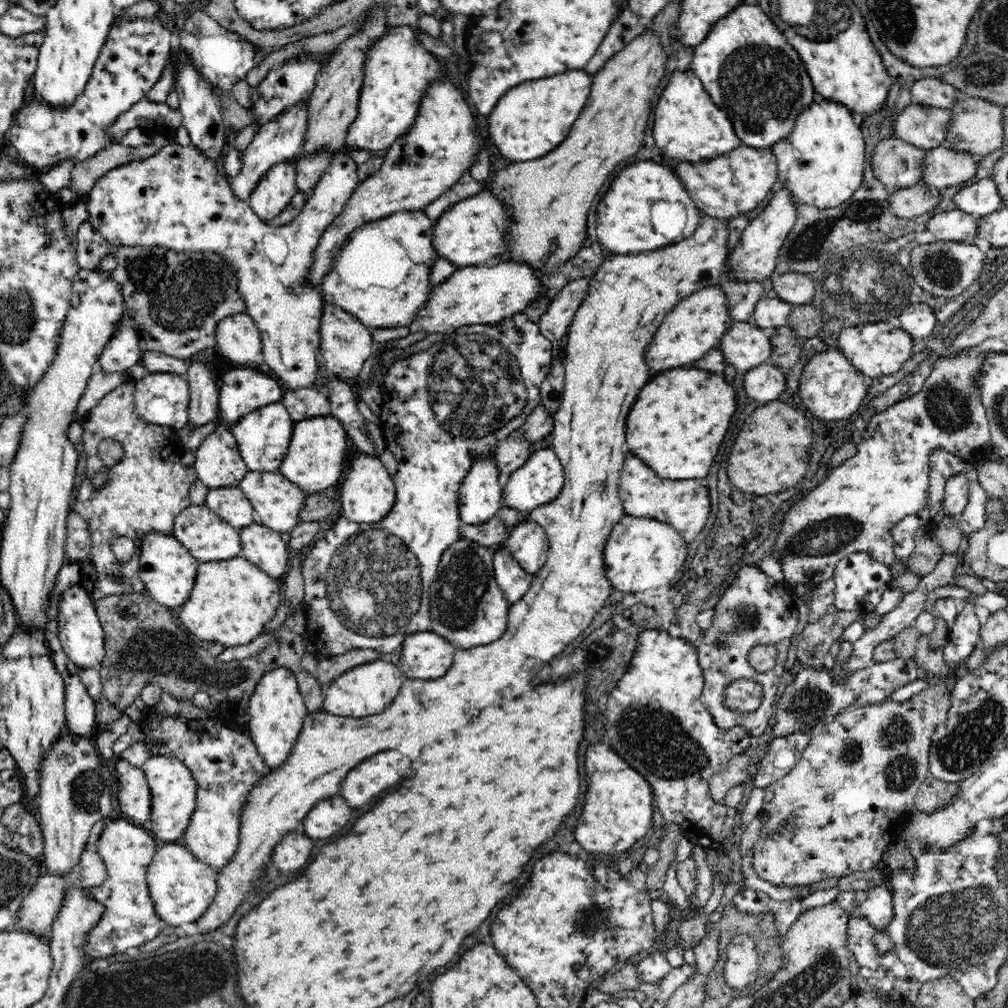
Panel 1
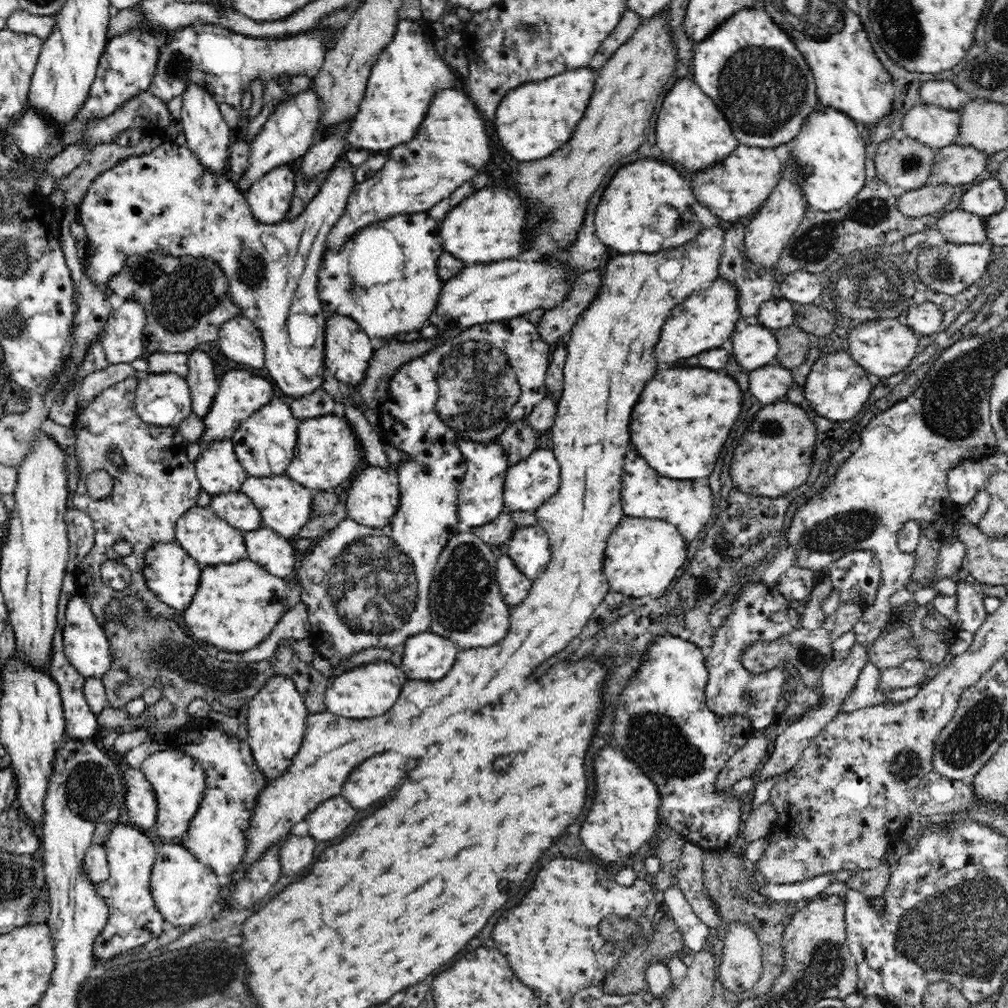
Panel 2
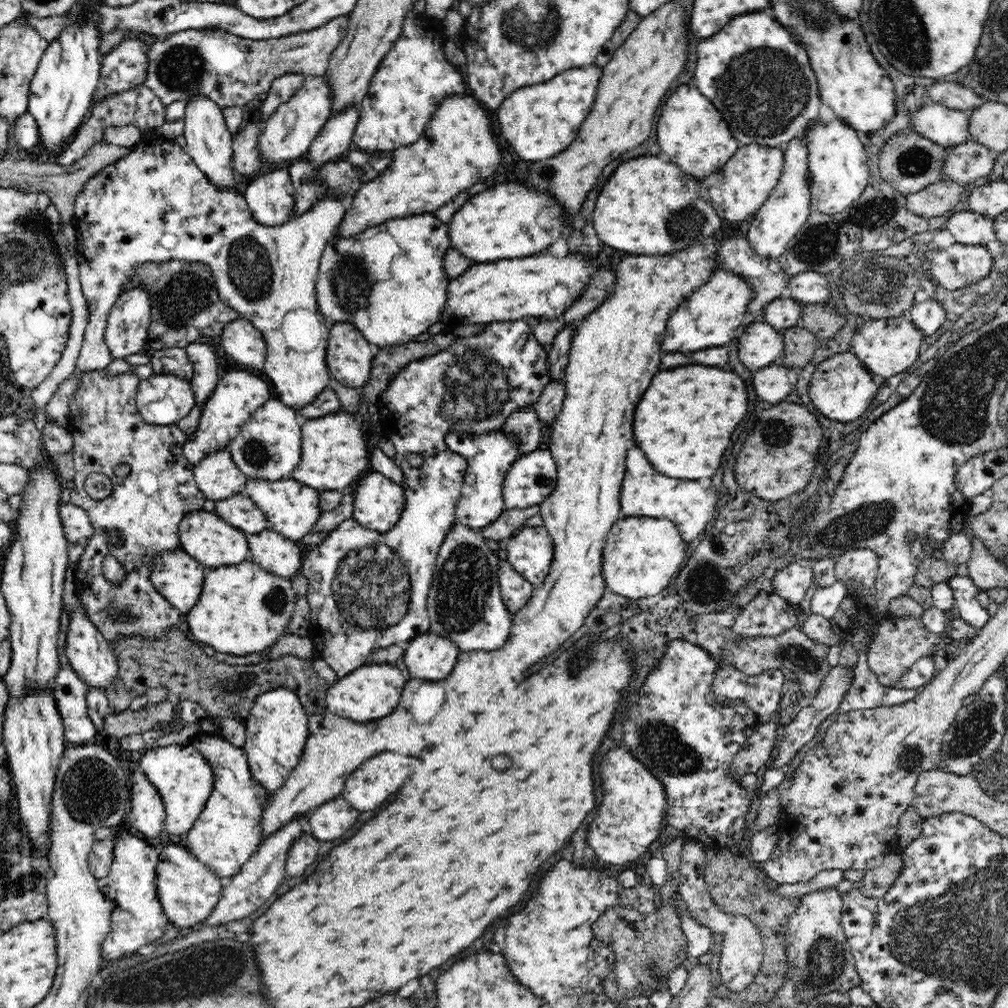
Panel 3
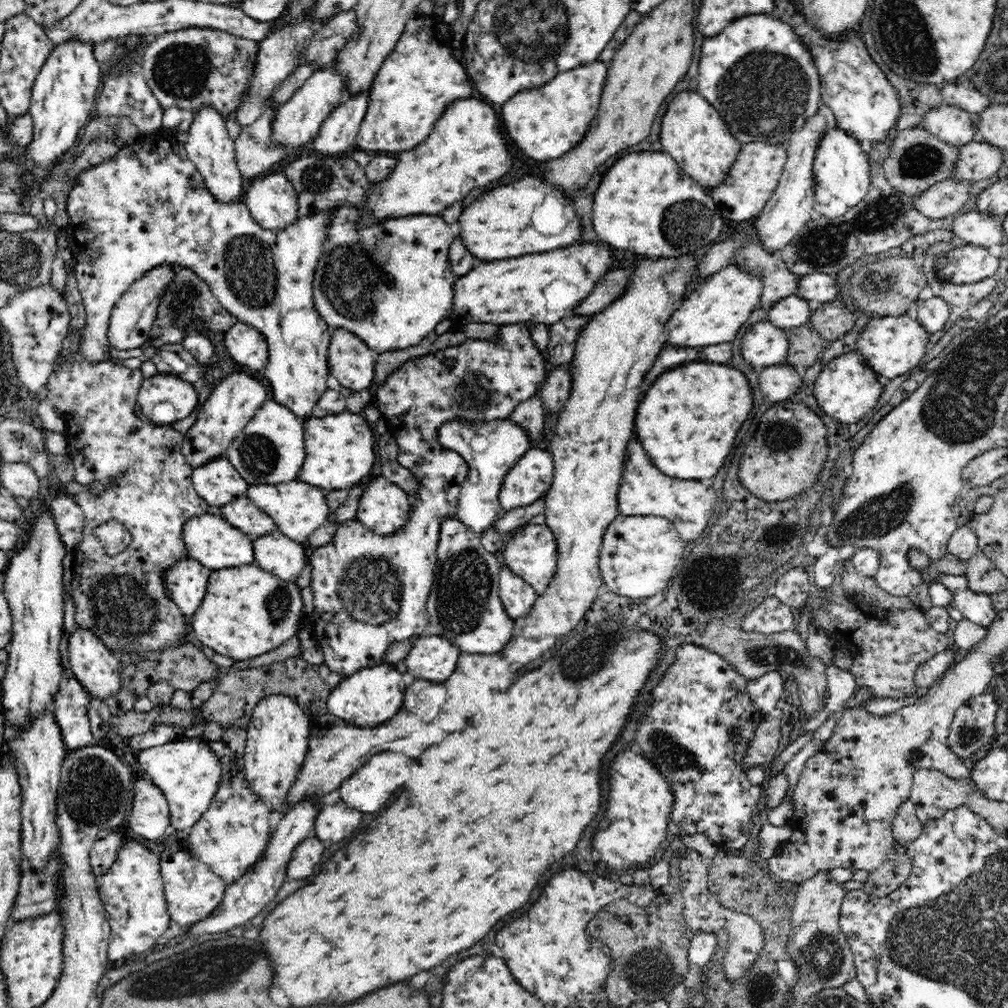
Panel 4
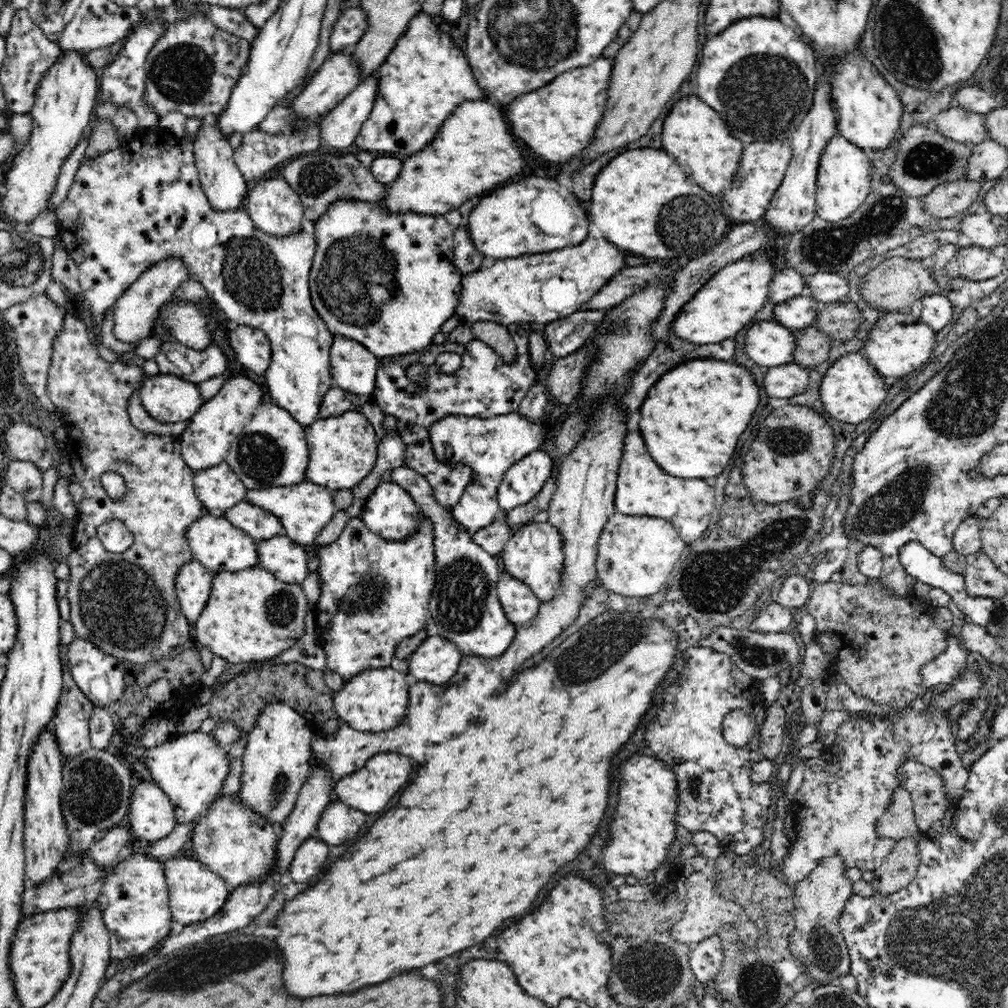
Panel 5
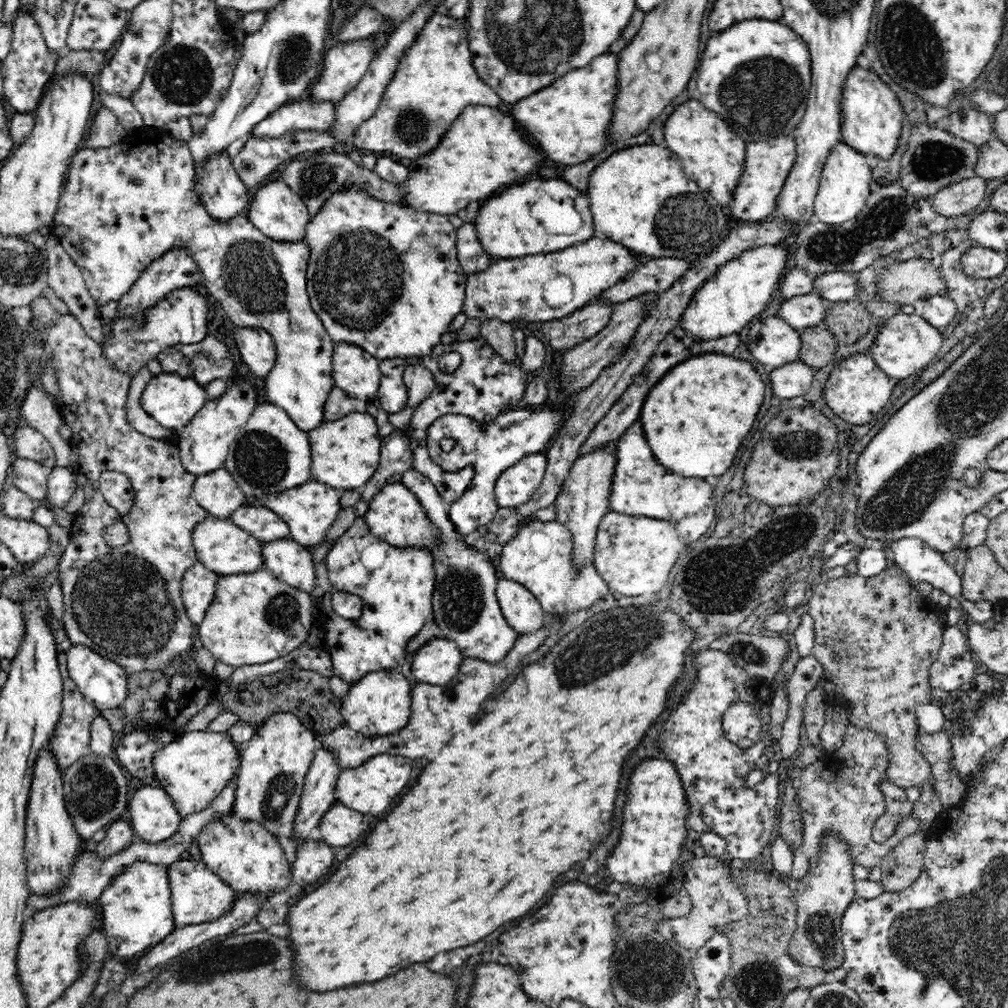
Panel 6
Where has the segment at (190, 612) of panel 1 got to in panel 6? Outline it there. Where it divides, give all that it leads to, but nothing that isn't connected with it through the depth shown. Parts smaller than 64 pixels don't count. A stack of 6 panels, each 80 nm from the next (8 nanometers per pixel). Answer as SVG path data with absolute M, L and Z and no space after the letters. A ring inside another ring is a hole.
M264 568L256 572L220 575L215 592L216 598L208 606L206 616L196 626L196 635L204 644L203 648L208 649L214 659L234 669L245 665L265 664L286 656L306 641L317 621L310 594L282 582Z

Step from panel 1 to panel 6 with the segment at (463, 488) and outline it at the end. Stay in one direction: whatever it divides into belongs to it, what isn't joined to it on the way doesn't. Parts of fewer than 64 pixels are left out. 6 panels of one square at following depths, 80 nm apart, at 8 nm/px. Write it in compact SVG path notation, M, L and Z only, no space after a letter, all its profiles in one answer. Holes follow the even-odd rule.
M571 403L566 405L564 408L549 405L522 407L502 412L494 420L484 422L462 414L445 414L430 424L427 447L432 460L448 471L472 467L475 472L464 494L450 504L449 519L456 525L458 532L465 536L494 520L499 509L495 497L498 477L525 456L543 452L552 436L557 435L558 426L562 424L562 413L569 412L571 408ZM444 439L454 442L449 452L442 450L440 442Z

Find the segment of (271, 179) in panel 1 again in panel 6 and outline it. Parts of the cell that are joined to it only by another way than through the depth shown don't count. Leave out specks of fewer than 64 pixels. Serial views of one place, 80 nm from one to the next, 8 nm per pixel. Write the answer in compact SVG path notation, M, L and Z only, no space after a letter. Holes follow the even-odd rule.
M282 180L270 182L251 192L251 202L247 206L246 216L252 225L266 237L278 241L298 241L304 239L311 217L302 198L290 189Z

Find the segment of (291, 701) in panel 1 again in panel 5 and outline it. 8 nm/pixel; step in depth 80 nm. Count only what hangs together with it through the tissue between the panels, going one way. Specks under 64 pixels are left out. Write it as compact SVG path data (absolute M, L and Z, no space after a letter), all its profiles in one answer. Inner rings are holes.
M275 702L266 705L247 735L242 757L241 800L256 809L272 825L280 824L292 812L302 785L311 772L312 726L290 705Z

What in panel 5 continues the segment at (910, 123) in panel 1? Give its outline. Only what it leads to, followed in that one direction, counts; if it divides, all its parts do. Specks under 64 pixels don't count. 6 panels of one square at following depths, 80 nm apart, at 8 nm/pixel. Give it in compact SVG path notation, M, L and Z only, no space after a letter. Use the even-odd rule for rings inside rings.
M960 106L940 111L933 118L930 126L944 137L970 144L971 146L980 144L988 139L986 127L984 127L985 115L967 111Z

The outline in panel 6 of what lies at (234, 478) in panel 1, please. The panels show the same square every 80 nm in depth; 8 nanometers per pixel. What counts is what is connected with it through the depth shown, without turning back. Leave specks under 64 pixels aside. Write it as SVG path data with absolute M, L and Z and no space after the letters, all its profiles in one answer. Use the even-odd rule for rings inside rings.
M225 466L196 476L193 484L193 497L202 508L207 510L210 516L229 520L230 514L235 509L248 502L242 489L236 484L233 476L227 471Z

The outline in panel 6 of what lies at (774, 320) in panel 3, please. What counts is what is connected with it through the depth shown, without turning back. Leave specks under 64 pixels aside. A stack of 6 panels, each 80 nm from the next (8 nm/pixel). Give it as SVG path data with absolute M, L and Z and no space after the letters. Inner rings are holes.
M818 294L794 296L782 302L778 316L796 330L821 326L826 316L824 299Z

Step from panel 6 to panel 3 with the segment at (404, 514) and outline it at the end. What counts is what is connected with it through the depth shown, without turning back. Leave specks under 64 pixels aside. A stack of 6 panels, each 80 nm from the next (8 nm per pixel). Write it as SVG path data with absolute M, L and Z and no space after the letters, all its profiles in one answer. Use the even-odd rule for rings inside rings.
M372 471L354 493L353 518L367 529L388 532L402 516L404 505L403 486L396 484L382 473Z

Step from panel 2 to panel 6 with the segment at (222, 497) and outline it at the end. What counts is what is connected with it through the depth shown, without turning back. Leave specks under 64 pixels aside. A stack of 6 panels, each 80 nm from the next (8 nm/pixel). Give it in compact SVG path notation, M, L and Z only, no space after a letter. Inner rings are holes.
M247 502L230 514L230 521L261 543L290 538L287 524L274 511L261 504Z

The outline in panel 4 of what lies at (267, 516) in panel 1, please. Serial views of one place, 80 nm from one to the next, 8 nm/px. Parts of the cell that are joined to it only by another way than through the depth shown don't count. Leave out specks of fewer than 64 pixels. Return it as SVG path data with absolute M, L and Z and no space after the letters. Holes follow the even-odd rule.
M300 480L280 484L250 484L246 496L274 519L280 532L299 543L308 541L310 534L328 520L328 514L332 511L326 502L326 491Z

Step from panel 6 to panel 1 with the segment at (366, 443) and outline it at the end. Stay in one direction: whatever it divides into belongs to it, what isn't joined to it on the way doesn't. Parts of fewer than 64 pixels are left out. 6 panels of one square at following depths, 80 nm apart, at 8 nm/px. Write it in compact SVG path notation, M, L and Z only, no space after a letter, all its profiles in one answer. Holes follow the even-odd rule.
M331 414L296 421L291 442L278 472L307 494L333 492L344 472L348 443L347 432L342 423Z

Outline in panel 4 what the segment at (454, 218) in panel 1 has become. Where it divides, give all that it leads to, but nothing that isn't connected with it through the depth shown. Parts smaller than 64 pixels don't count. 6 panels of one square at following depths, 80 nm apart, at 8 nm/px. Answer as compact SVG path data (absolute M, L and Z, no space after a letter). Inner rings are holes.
M534 176L500 186L463 208L459 217L460 234L466 249L482 262L548 252L580 240L580 218L566 208L562 192L550 184L538 184Z

